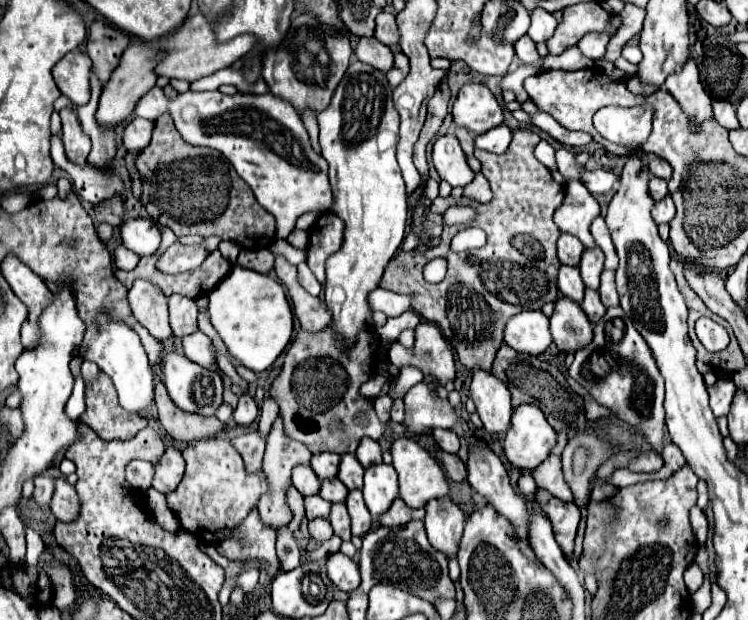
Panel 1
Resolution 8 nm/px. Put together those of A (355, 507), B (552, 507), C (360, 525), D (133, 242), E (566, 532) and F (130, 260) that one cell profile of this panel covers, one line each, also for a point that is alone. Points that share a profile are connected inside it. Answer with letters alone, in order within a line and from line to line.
A C
B E
D
F

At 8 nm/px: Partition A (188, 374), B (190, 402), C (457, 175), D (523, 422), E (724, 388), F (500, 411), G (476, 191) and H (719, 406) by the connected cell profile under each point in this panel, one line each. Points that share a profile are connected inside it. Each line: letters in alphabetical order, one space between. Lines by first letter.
A B
C
D
E H
F
G

